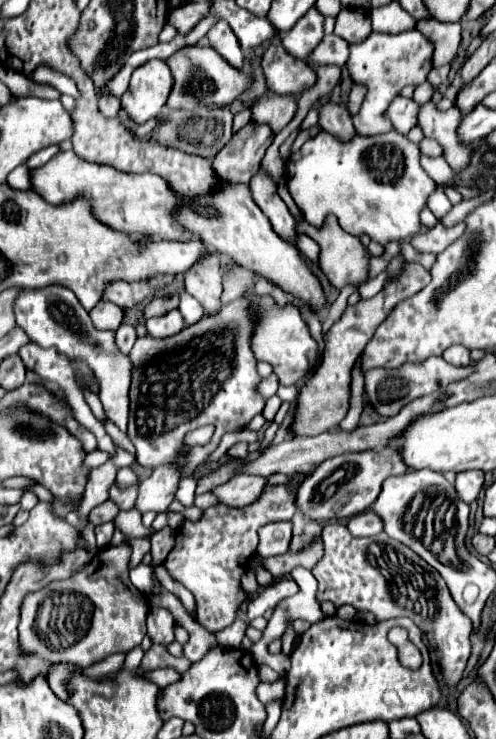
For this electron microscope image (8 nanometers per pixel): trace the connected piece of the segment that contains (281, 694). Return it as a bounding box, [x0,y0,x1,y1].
[259,676,286,704]

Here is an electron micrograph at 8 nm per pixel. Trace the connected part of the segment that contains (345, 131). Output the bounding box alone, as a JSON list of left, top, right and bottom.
[319,100,355,142]

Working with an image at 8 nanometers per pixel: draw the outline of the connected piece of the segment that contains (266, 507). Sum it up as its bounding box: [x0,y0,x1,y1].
[163,486,295,632]

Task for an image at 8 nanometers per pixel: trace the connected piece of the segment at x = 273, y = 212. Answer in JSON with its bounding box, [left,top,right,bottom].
[249,170,297,240]

